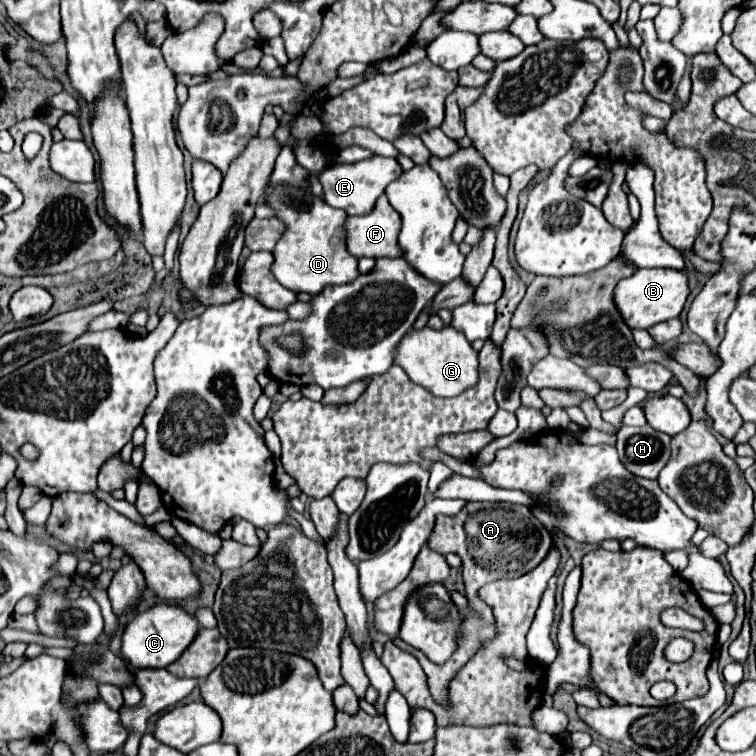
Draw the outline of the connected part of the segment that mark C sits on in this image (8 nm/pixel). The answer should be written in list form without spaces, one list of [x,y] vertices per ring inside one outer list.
[[[154,604],[152,608],[146,608],[138,612],[126,626],[126,632],[122,636],[122,656],[134,666],[134,668],[166,668],[178,656],[192,644],[200,630],[200,624],[194,616],[190,616],[182,606],[178,604]]]

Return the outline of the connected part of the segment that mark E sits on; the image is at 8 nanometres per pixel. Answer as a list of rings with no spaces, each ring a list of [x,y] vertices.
[[[374,156],[368,160],[360,160],[354,164],[334,164],[326,168],[318,178],[324,186],[324,202],[330,204],[332,208],[342,208],[350,216],[354,214],[368,214],[376,200],[384,194],[386,186],[396,180],[396,176],[402,174],[402,166],[394,158],[384,158],[384,156]]]

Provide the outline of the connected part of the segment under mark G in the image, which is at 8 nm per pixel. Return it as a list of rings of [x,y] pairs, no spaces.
[[[428,326],[410,330],[396,350],[394,364],[402,366],[414,384],[428,388],[428,392],[440,398],[458,396],[478,382],[478,352],[470,346],[466,336],[452,326],[444,326],[442,330]]]

